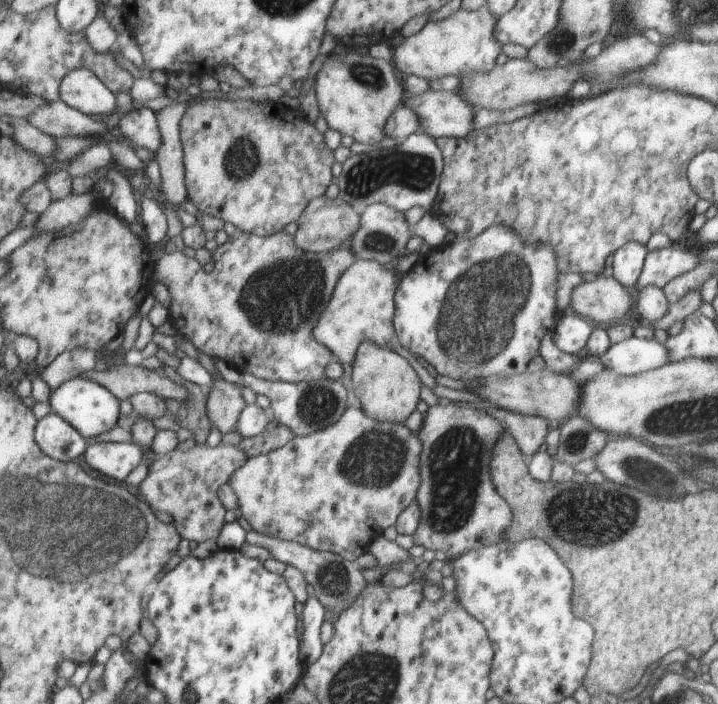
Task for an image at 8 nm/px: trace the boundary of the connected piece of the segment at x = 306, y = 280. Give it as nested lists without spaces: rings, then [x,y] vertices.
[[[285,231],[267,237],[240,233],[218,245],[213,254],[212,272],[206,272],[195,258],[189,258],[180,250],[164,253],[155,262],[155,271],[158,282],[163,282],[170,291],[168,322],[198,351],[211,357],[218,356],[236,370],[250,372],[258,379],[286,383],[328,379],[326,364],[332,360],[332,352],[314,340],[312,328],[328,308],[338,279],[357,258],[348,245],[333,251],[312,253],[298,248],[293,240],[294,236]]]

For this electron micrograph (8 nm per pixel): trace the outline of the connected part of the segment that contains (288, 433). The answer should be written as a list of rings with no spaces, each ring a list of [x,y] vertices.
[[[270,419],[270,424],[268,423],[268,426],[258,436],[242,439],[238,448],[242,448],[249,459],[278,450],[278,448],[282,448],[282,445],[288,444],[288,440],[292,440],[293,437],[292,430],[288,430],[282,424]]]

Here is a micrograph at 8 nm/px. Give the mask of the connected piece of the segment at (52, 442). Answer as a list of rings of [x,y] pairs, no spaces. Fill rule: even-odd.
[[[50,413],[38,420],[37,444],[43,452],[62,462],[72,462],[85,454],[89,442],[63,417]]]

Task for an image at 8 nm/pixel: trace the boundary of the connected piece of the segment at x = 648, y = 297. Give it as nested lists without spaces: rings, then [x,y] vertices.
[[[646,286],[639,290],[638,314],[635,323],[650,326],[656,320],[662,320],[668,312],[668,299],[664,291],[656,286]]]

